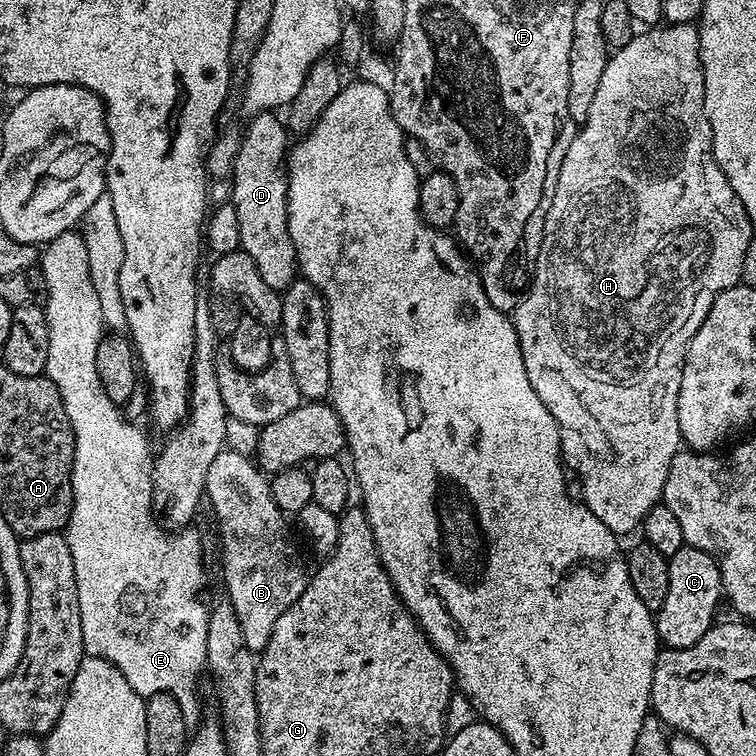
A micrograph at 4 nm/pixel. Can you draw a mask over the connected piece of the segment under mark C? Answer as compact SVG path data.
M685 546L678 554L668 557L670 570L670 591L666 602L659 612L655 613L656 634L661 645L669 648L694 646L706 630L710 630L717 619L716 607L722 604L722 585L720 583L720 566L715 556L703 552L701 548Z

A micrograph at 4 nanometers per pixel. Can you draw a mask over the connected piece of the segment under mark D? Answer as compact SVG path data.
M275 111L251 117L243 129L240 149L233 162L230 203L238 214L240 248L254 260L262 281L283 293L298 279L296 251L288 229L288 161L290 133Z

